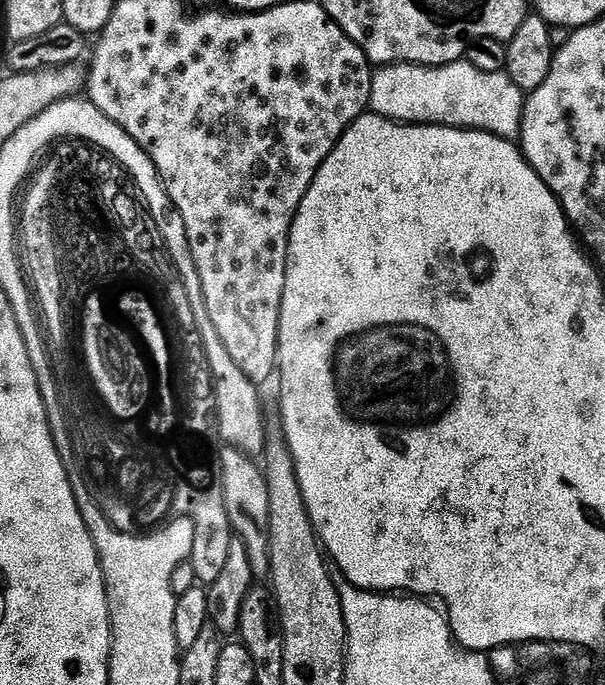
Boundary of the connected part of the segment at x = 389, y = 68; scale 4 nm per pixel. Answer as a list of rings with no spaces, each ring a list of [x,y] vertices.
[[[467,62],[425,68],[419,64],[389,64],[373,71],[368,99],[371,111],[401,124],[440,124],[489,132],[504,140],[519,141],[526,93],[507,74],[487,72]]]

